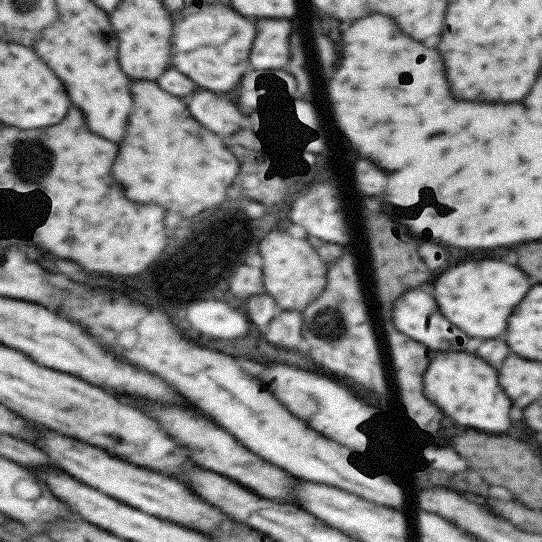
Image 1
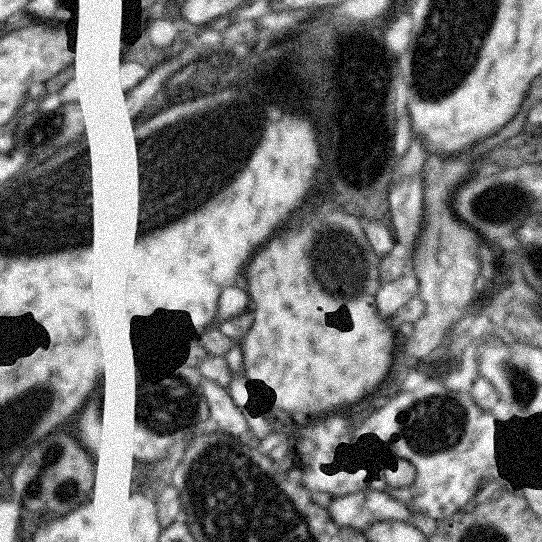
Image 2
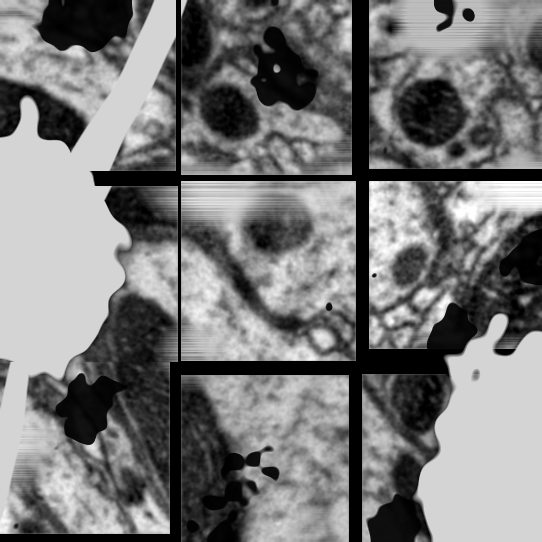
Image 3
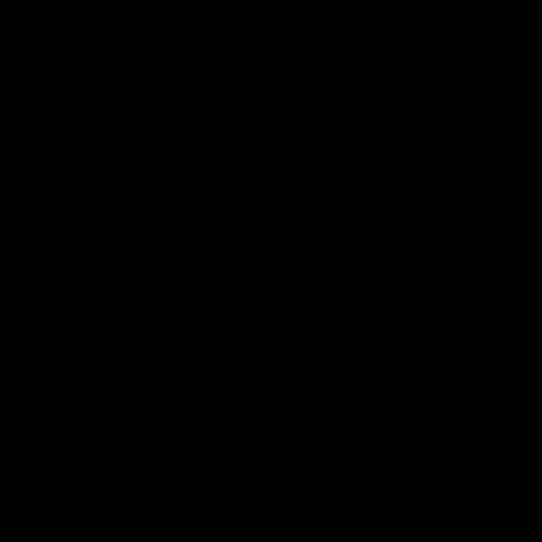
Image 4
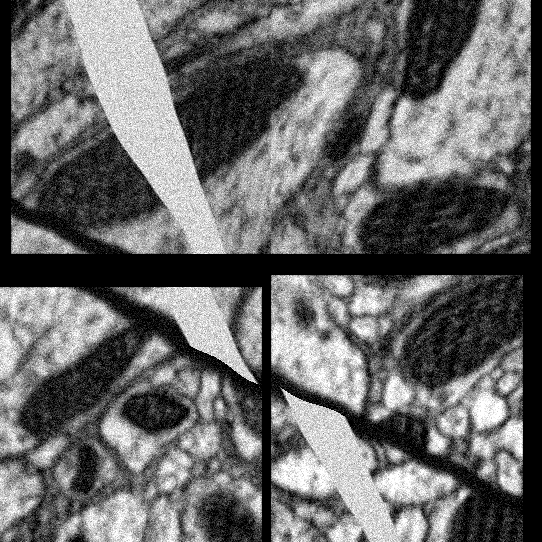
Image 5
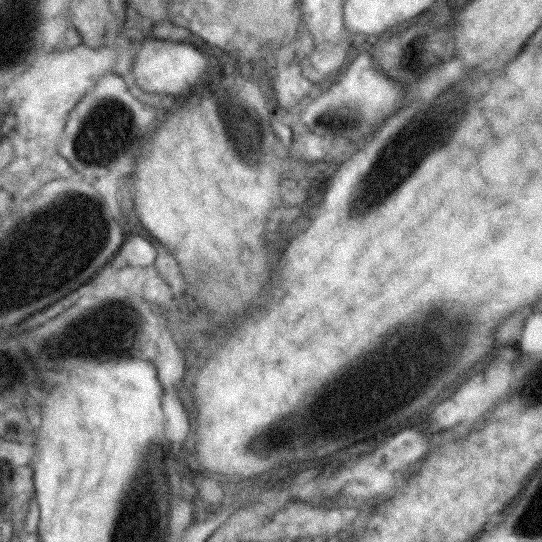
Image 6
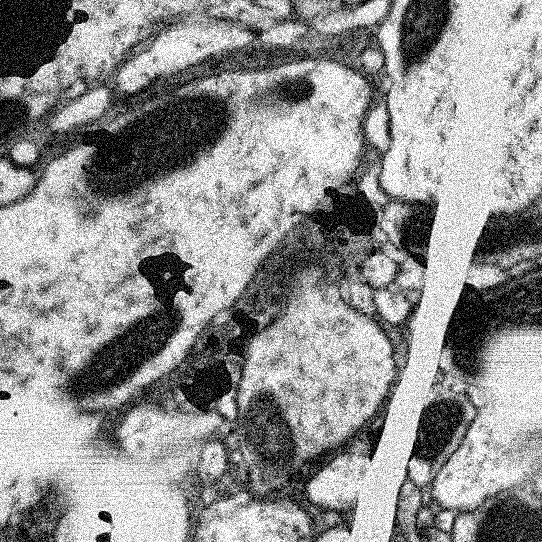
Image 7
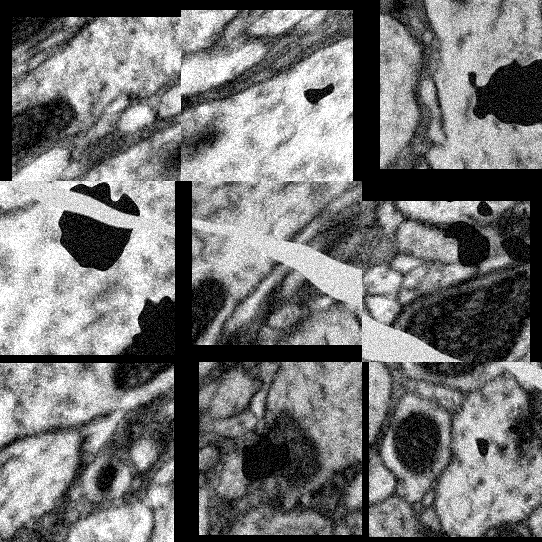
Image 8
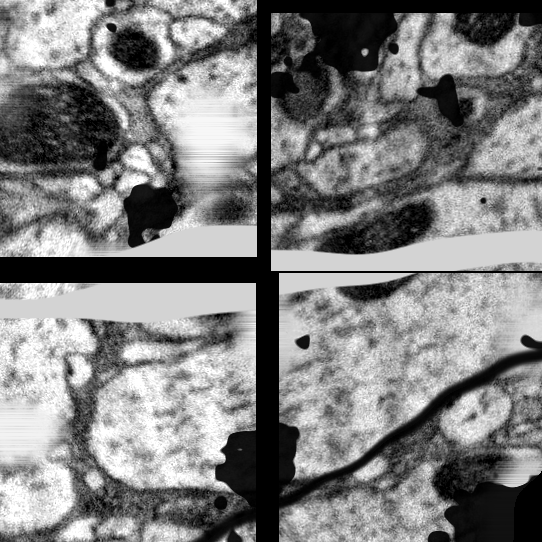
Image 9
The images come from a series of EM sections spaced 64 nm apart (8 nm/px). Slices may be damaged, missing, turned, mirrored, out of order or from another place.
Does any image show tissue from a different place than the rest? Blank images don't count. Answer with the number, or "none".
1

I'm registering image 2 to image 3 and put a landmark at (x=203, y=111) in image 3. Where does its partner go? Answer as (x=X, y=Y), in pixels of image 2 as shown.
(x=443, y=212)

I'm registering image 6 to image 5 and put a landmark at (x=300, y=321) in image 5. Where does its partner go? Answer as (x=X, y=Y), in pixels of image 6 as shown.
(x=205, y=259)

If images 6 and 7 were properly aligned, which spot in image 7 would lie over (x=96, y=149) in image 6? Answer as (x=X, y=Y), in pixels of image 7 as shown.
(x=443, y=412)

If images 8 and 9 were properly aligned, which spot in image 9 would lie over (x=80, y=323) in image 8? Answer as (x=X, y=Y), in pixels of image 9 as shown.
(x=486, y=287)

